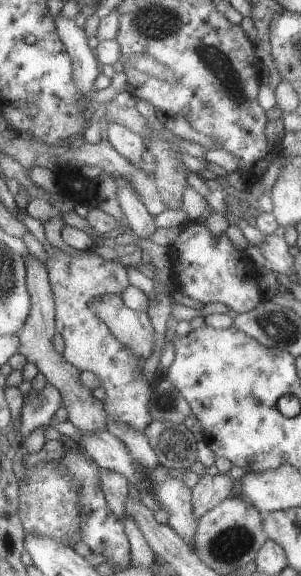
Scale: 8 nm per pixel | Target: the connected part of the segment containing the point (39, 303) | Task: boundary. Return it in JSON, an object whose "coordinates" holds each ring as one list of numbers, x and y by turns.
{"coordinates":[[29,254,24,259,28,267,28,288,32,295,32,311,24,327,19,333,21,347,18,353,32,362,60,393,68,411,69,420,83,433,99,433,107,430,108,413,104,401,93,397,91,390,81,383,81,371,77,369,62,353,53,347,53,337,57,335,56,299,50,282,48,265]]}

